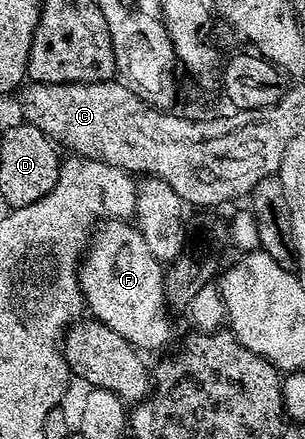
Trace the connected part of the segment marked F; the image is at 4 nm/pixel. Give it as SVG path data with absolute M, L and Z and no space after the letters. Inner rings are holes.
M107 219L102 227L84 252L77 272L88 314L142 352L157 351L167 346L173 335L166 310L163 263L151 253L132 222Z

